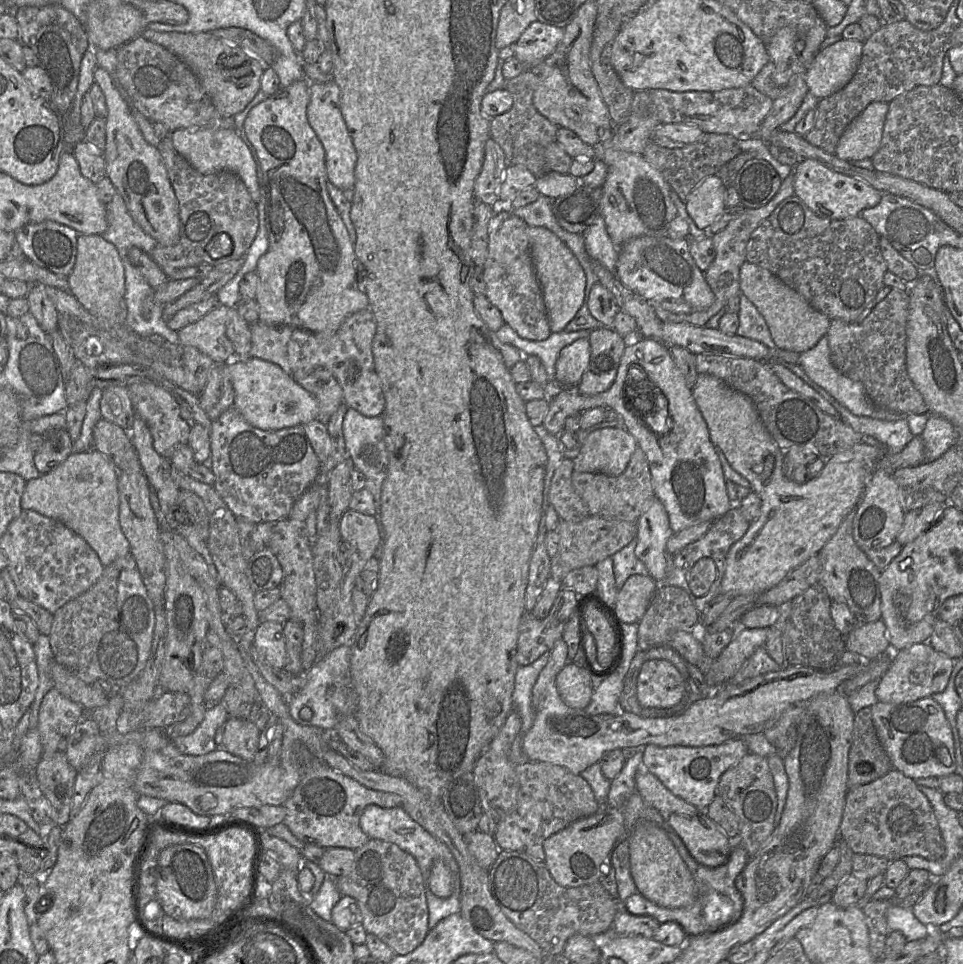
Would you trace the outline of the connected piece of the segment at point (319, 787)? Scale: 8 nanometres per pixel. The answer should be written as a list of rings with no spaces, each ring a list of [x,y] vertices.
[[[296,741],[293,750],[301,765],[301,780],[283,804],[286,810],[283,823],[303,844],[325,849],[340,847],[357,850],[370,840],[360,828],[360,816],[368,805],[401,807],[402,800],[398,795],[368,789],[337,772],[322,759],[316,758],[302,742]]]

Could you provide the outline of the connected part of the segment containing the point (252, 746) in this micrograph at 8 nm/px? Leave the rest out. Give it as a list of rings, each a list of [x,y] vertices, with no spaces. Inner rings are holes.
[[[229,717],[222,726],[223,740],[222,746],[217,748],[224,748],[232,755],[238,756],[246,761],[253,761],[257,751],[260,730],[249,719],[241,719]]]

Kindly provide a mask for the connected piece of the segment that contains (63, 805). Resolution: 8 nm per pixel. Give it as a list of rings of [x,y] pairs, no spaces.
[[[65,752],[43,753],[36,767],[39,786],[49,803],[49,819],[59,826],[71,818],[71,802],[77,771],[69,764]]]

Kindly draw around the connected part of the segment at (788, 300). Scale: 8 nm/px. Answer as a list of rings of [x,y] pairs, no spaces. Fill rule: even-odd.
[[[746,261],[740,268],[740,293],[744,294],[764,317],[777,348],[804,352],[827,334],[831,319],[812,307],[798,292],[781,279],[754,263]]]

